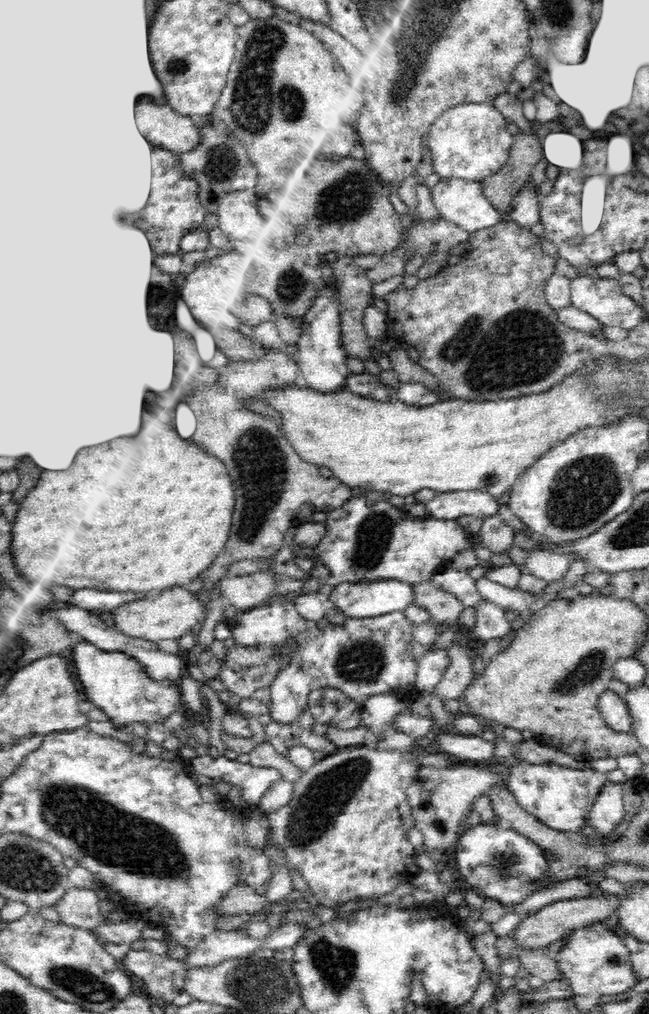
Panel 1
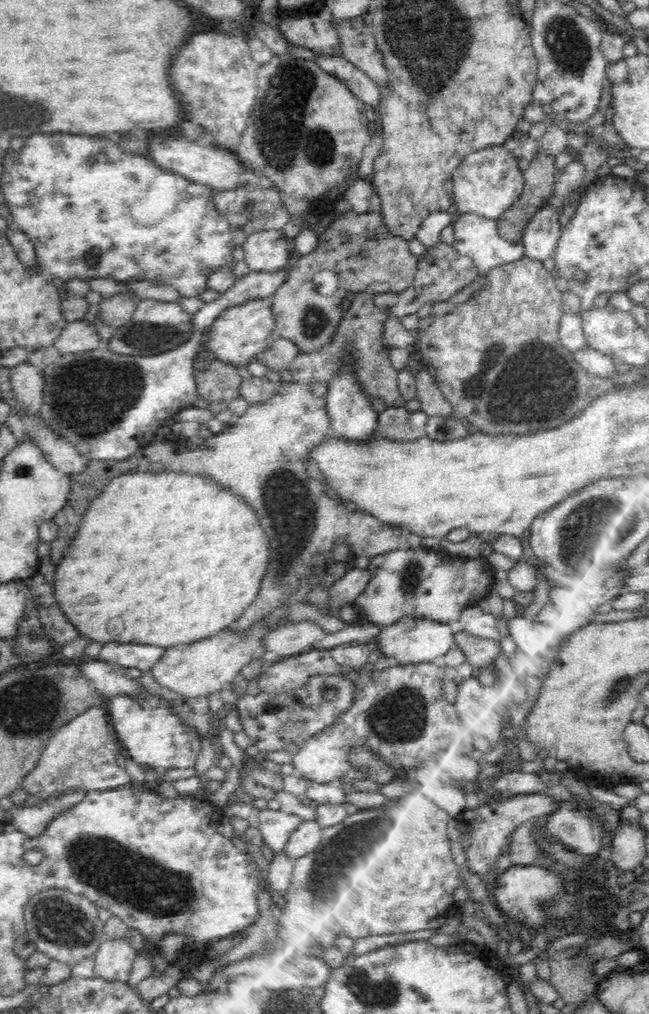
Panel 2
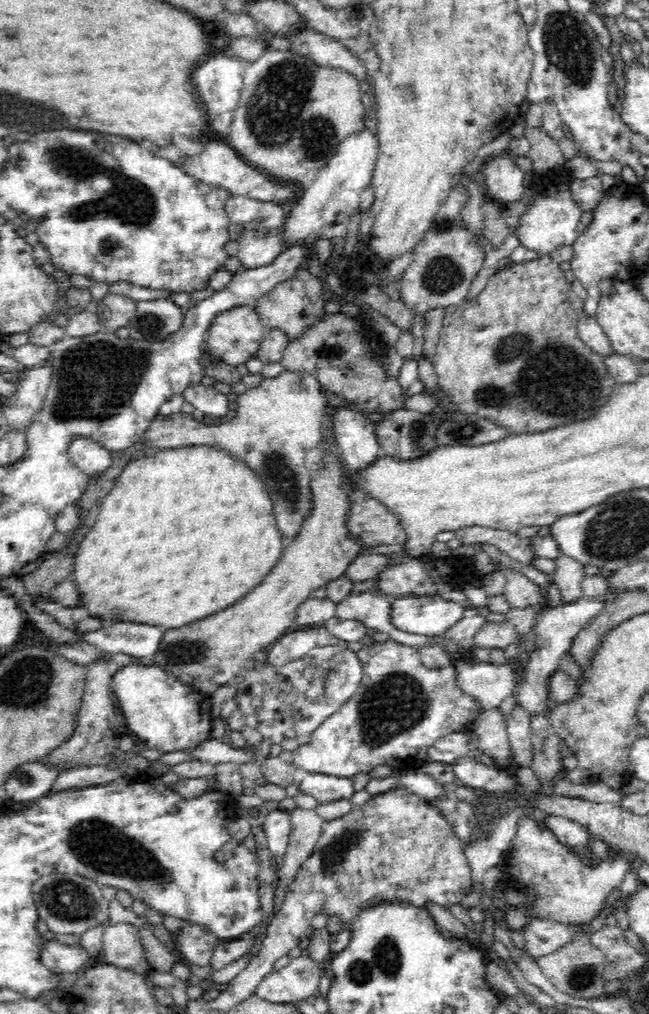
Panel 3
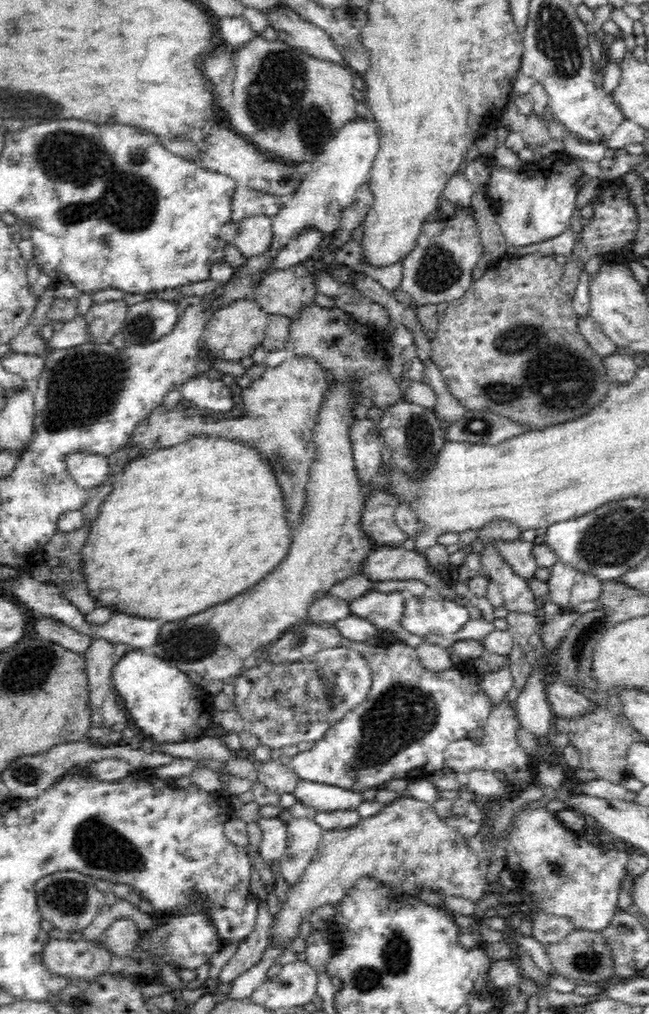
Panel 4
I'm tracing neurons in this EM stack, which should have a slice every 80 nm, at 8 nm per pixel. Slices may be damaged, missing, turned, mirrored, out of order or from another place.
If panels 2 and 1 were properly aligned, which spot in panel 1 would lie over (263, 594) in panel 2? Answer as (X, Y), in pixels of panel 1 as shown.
(235, 539)

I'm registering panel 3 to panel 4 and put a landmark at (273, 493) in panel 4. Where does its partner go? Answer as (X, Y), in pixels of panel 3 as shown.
(271, 496)

